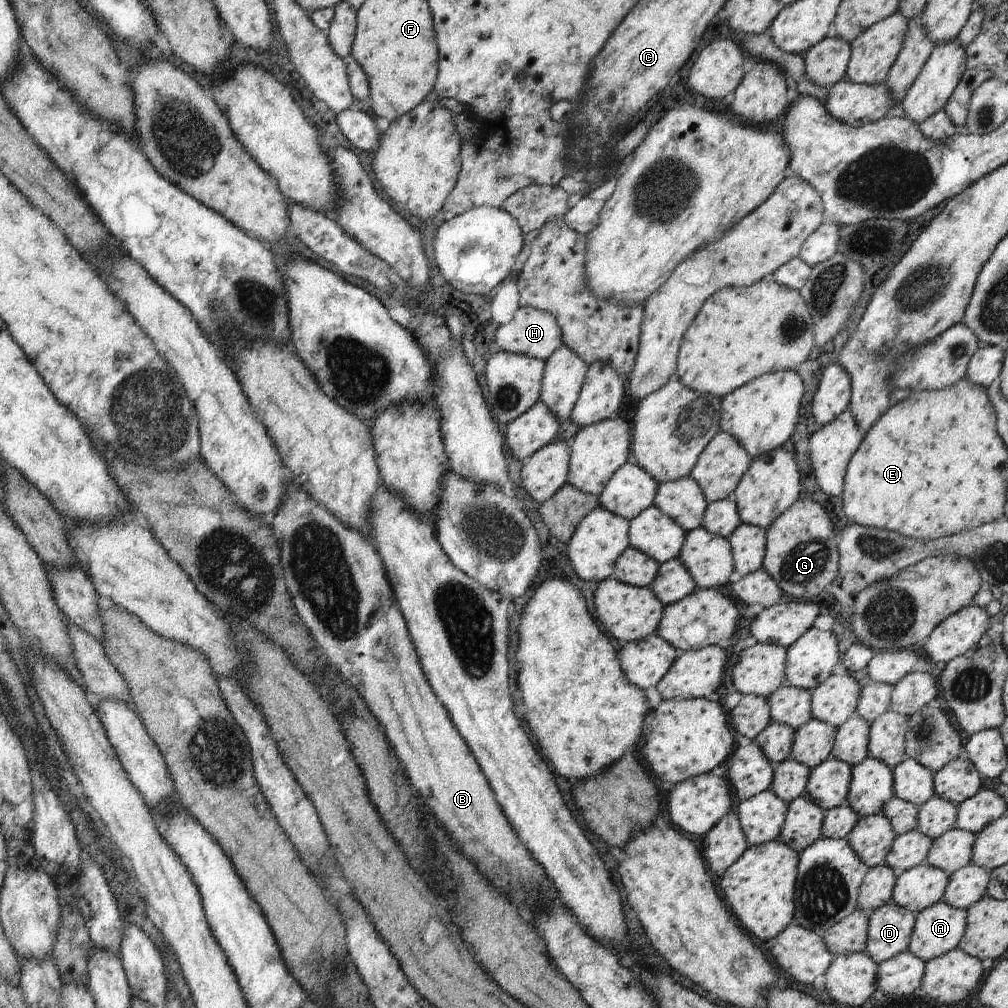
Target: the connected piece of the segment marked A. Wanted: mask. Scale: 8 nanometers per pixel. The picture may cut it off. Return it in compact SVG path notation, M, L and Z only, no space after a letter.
M938 901L916 914L909 950L924 962L942 956L958 946L965 933L966 923L967 909L957 909L944 901Z

